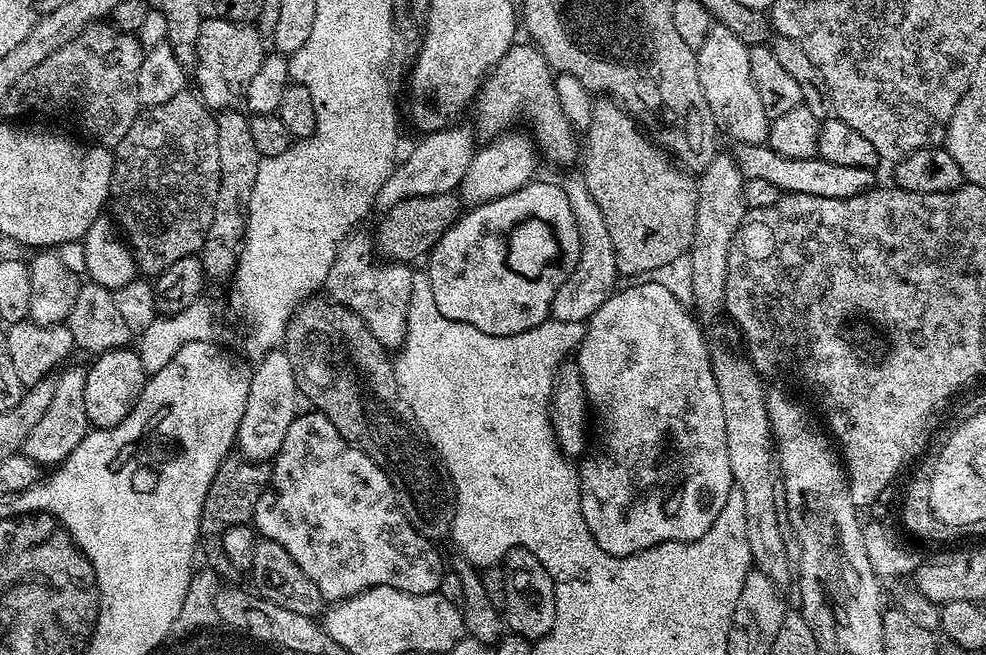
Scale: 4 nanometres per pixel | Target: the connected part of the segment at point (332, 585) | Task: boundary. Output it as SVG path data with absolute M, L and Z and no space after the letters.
M315 410L307 411L301 411L290 422L280 452L271 461L270 490L256 497L255 531L263 539L278 542L302 566L302 571L328 602L348 600L374 586L394 586L410 594L439 592L442 567L437 545L410 526L396 500L390 478L365 452L346 442L334 430L330 418Z

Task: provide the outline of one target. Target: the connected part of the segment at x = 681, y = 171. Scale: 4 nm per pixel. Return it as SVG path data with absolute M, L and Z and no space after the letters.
M600 98L593 103L592 106L592 121L590 126L586 129L586 136L588 136L588 157L584 160L584 169L582 175L586 182L590 194L598 206L602 210L602 216L606 218L606 228L610 230L610 238L614 242L614 250L616 251L616 271L621 277L632 276L628 278L640 278L643 274L650 274L654 270L664 268L667 264L677 263L681 259L680 255L687 253L691 249L694 242L694 234L696 233L696 211L698 210L698 184L695 179L692 180L687 171L679 163L674 162L673 157L669 155L664 148L651 139L647 132L637 124L634 117L621 108L615 100L611 98Z

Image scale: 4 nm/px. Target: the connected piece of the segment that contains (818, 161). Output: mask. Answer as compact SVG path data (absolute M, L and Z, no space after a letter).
M767 143L736 144L734 159L740 167L740 173L747 181L754 178L766 178L786 194L814 194L818 198L854 198L868 191L877 183L876 172L862 166L838 166L835 162L826 162L817 154L814 158L786 158L778 154Z

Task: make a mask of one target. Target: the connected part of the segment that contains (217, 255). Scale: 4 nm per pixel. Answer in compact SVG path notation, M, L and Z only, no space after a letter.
M236 108L223 109L216 116L218 130L218 162L220 163L220 185L218 202L214 206L214 222L210 226L204 247L198 255L204 267L205 277L227 281L235 273L238 253L244 239L244 221L248 210L250 190L256 181L262 157L255 149L250 136L249 117Z

